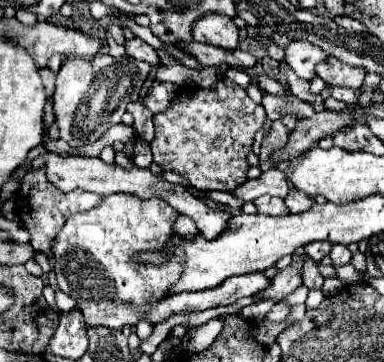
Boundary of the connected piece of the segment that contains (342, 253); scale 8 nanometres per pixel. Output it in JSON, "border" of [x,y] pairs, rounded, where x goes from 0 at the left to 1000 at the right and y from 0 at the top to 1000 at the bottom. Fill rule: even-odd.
{"border":[[[870,671],[870,677],[865,677],[865,693],[859,693],[859,710],[865,710],[865,721],[870,721],[870,738],[885,738],[885,732],[911,727],[917,699],[906,693],[901,677],[891,677],[891,671]]]}

